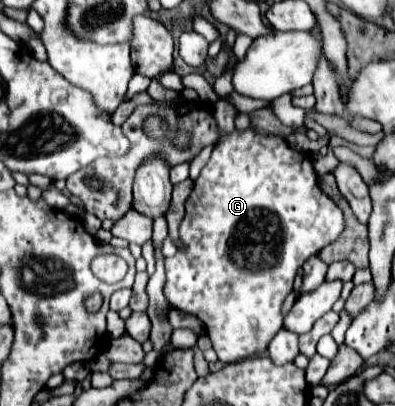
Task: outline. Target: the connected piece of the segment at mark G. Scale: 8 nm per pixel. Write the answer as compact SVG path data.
M247 129L243 133L233 131L219 145L215 145L215 149L211 153L211 159L201 169L201 175L195 179L195 187L193 187L185 207L187 207L187 211L185 211L185 217L183 217L183 221L179 225L179 241L183 243L183 249L179 249L175 253L175 257L165 259L165 273L167 273L167 281L165 281L165 287L163 287L165 299L171 303L171 307L181 309L185 313L191 313L191 315L199 317L205 323L207 335L209 335L209 339L213 343L213 349L215 349L219 361L235 363L235 361L253 357L255 353L257 355L265 353L269 341L283 327L281 303L293 291L293 279L295 279L299 267L307 261L307 257L311 257L313 253L321 251L325 245L335 241L335 237L339 237L339 233L343 231L343 213L341 213L341 209L319 189L317 173L313 169L311 157L307 157L305 153L301 153L297 149L291 149L283 137L259 135L253 129Z

